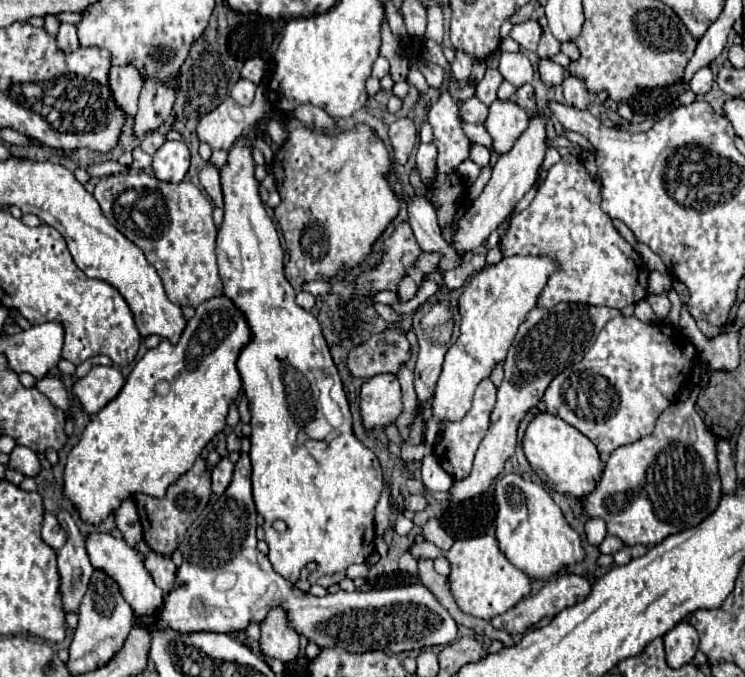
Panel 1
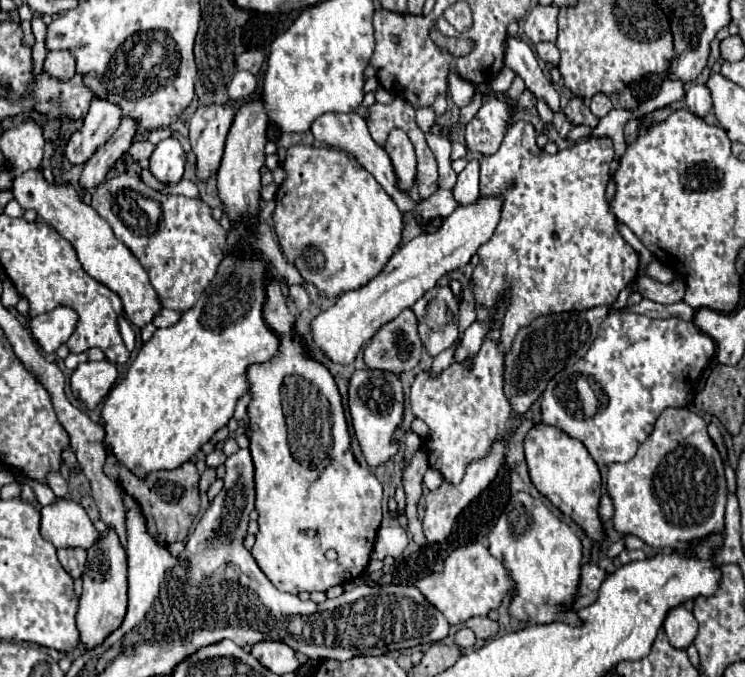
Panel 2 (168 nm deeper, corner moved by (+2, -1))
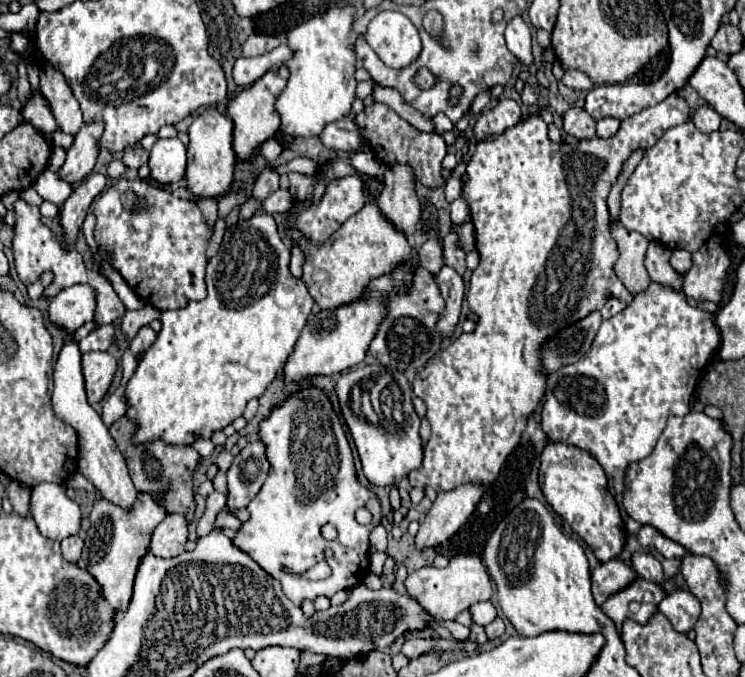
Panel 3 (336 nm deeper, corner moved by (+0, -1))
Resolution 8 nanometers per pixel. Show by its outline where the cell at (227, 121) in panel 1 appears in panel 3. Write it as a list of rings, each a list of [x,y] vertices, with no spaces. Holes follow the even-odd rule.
[[[206,109],[200,113],[188,129],[188,167],[186,167],[186,189],[196,199],[212,199],[226,195],[234,183],[236,153],[232,147],[232,119],[224,117],[216,109]]]

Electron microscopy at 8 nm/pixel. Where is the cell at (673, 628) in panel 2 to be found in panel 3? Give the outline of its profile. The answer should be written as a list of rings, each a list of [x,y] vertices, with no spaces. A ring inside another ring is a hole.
[[[676,589],[658,603],[658,611],[670,619],[678,633],[688,633],[700,617],[700,601],[690,591]]]

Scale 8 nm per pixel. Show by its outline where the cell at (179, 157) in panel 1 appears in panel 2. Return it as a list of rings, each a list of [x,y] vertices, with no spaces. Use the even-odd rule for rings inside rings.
[[[170,137],[156,145],[150,157],[150,171],[160,183],[174,187],[184,175],[184,163],[186,163],[186,153],[180,141]]]

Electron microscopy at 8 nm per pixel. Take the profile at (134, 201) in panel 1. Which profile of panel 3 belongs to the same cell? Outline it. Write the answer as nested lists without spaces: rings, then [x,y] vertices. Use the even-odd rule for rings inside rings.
[[[118,179],[96,197],[94,217],[98,249],[110,255],[110,265],[144,303],[166,311],[206,297],[206,247],[212,231],[194,201],[178,199],[170,191],[150,185],[146,179]]]

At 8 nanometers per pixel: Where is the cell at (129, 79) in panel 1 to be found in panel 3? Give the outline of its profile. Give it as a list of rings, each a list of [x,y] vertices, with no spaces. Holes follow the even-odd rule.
[[[90,123],[80,129],[80,133],[74,137],[72,149],[68,149],[64,165],[58,169],[60,179],[76,185],[90,175],[98,157],[98,137],[102,129],[102,123]]]

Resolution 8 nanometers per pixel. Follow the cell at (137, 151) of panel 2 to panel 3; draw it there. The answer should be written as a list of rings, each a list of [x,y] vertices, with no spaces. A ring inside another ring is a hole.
[[[134,145],[130,149],[124,151],[124,157],[122,157],[122,163],[128,167],[128,169],[138,169],[140,165],[144,165],[148,161],[148,151],[142,149],[140,145]]]

